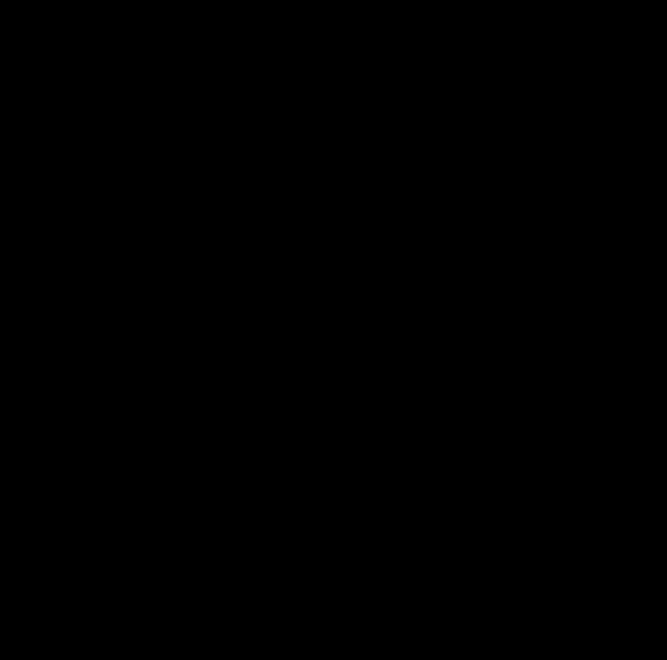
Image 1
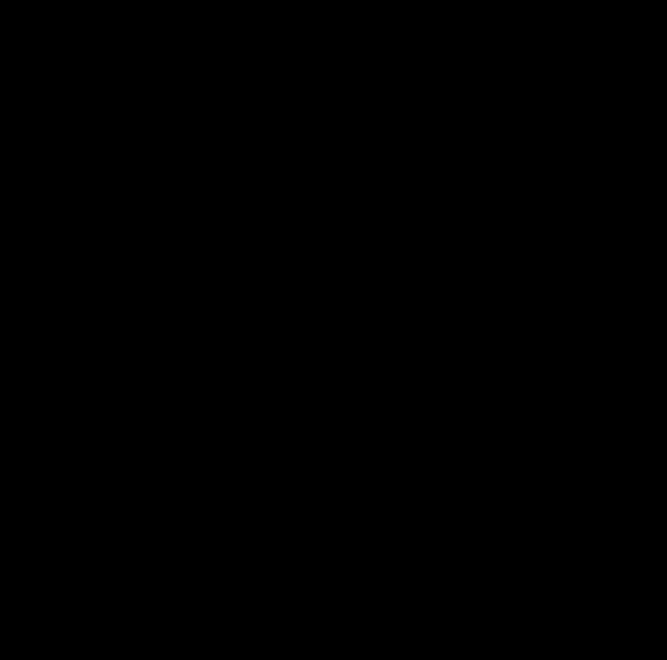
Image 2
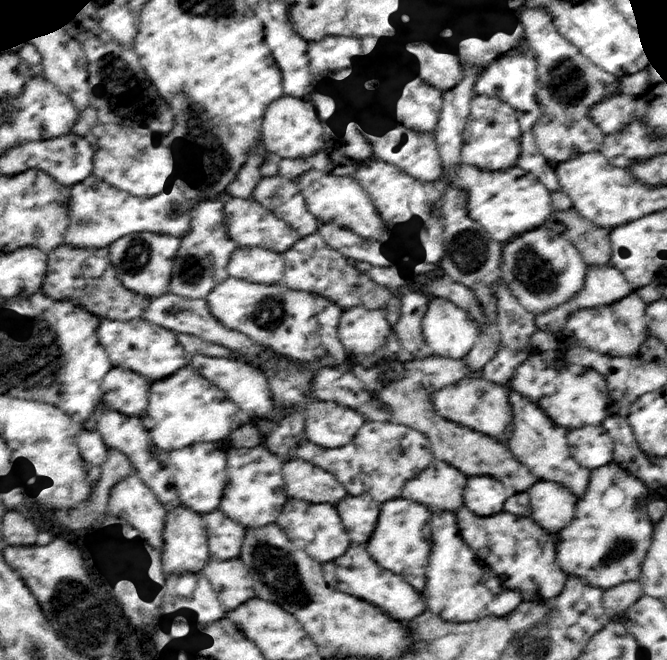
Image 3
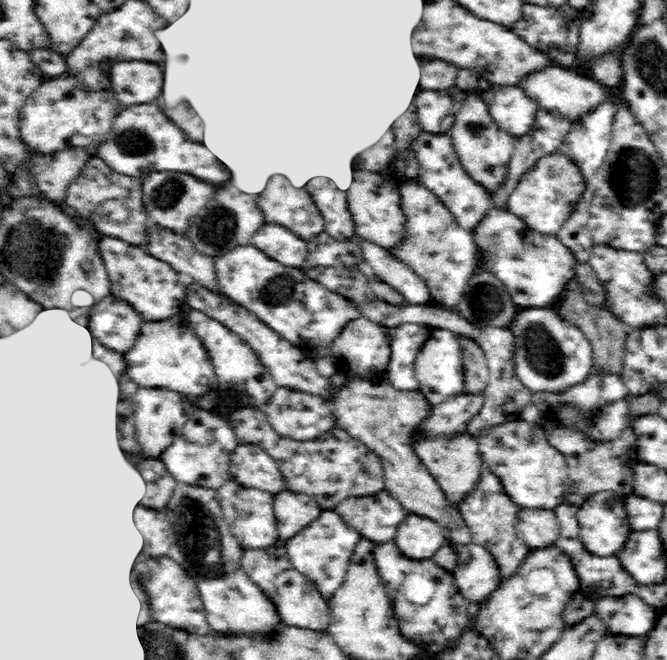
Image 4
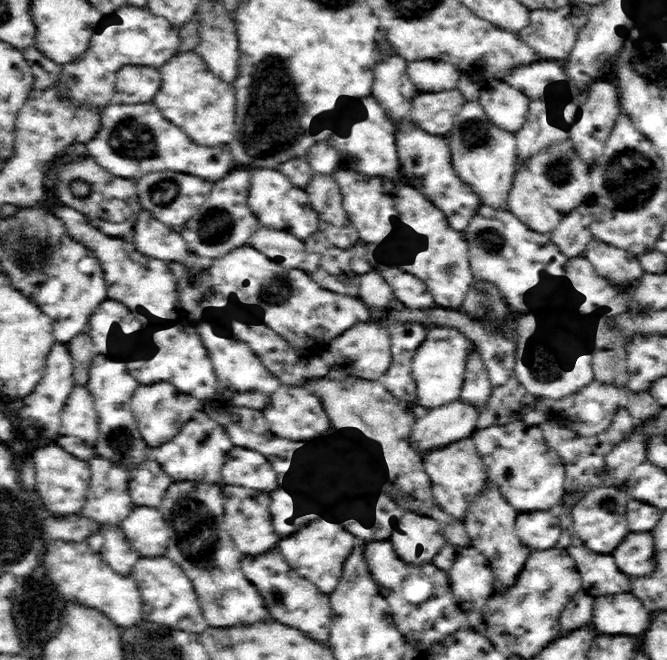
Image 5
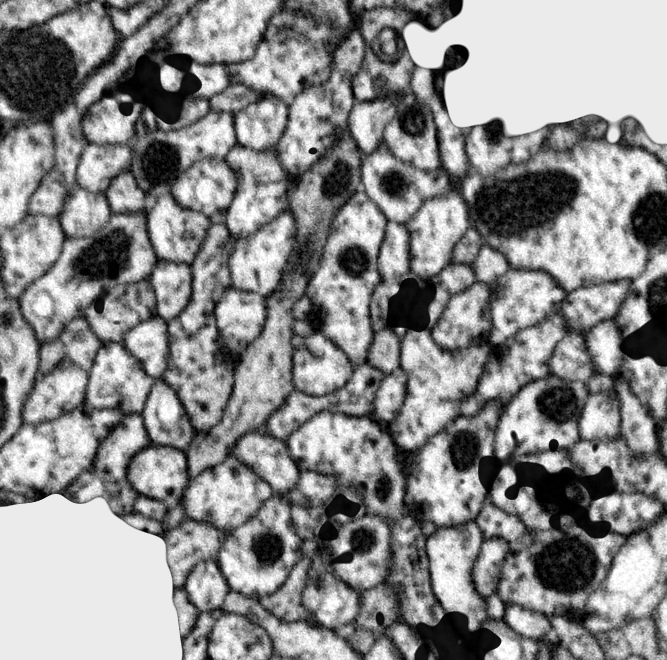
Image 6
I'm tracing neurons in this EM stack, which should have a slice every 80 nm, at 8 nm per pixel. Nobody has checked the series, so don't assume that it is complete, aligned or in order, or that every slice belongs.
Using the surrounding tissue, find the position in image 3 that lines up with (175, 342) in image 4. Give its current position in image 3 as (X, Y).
(188, 395)

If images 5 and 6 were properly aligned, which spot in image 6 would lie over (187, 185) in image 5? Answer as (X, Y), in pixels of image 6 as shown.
(426, 146)

